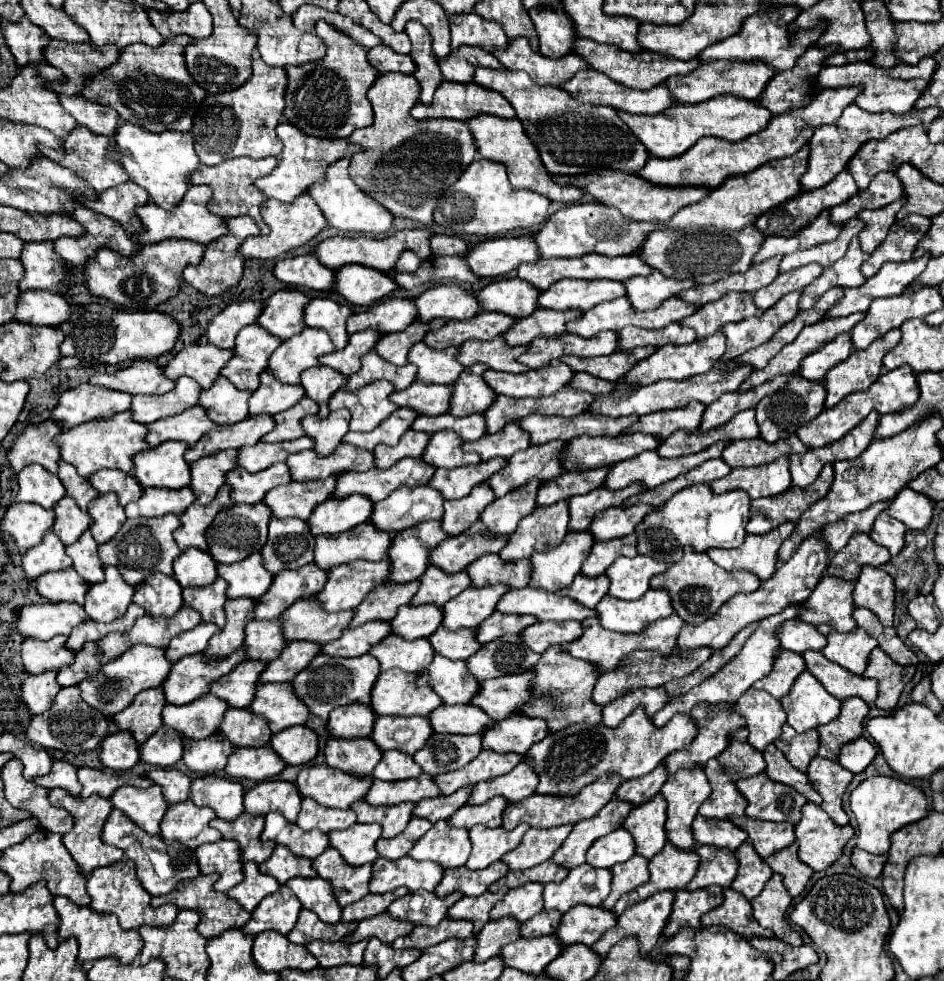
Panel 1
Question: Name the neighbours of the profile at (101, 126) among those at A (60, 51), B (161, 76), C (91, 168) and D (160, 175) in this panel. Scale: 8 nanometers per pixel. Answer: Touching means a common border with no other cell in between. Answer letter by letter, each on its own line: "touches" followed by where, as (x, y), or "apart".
A: touches (68, 94)
B: touches (102, 104)
C: touches (91, 131)
D: touches (115, 128)

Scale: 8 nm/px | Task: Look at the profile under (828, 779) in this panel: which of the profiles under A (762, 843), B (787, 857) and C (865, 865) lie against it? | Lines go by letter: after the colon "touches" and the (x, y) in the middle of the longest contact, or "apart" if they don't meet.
A: apart
B: apart
C: apart

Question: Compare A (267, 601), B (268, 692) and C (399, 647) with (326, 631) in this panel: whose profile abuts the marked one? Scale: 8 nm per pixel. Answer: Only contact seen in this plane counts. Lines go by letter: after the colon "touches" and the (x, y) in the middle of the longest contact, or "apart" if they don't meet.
A: touches (292, 604)
B: apart
C: apart

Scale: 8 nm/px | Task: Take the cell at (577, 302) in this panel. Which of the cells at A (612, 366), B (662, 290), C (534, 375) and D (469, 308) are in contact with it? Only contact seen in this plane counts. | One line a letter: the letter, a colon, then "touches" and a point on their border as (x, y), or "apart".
A: apart
B: touches (624, 288)
C: apart
D: apart

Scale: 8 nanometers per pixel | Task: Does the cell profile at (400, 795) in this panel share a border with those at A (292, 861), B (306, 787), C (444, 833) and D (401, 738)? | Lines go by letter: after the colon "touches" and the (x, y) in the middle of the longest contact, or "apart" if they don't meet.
A: apart
B: touches (367, 789)
C: apart
D: apart

